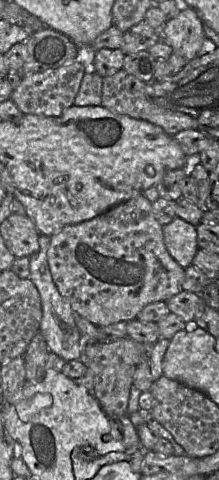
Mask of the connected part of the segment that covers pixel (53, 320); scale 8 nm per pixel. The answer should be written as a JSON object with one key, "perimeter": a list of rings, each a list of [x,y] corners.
{"perimeter":[[[40,234],[39,250],[29,257],[29,278],[37,287],[41,298],[42,317],[40,321],[39,332],[43,335],[49,350],[67,362],[69,360],[80,359],[81,357],[80,331],[75,323],[75,311],[71,307],[69,301],[60,294],[52,279],[47,259],[49,244],[50,236]]]}

